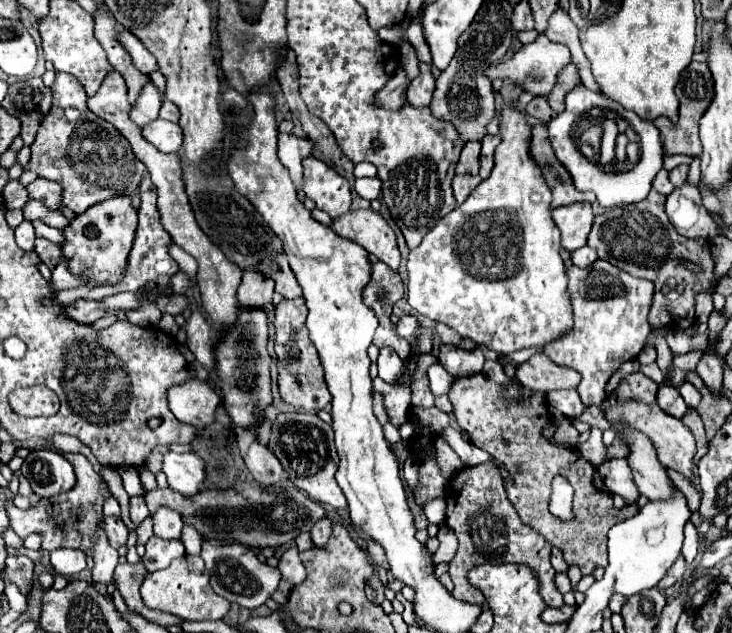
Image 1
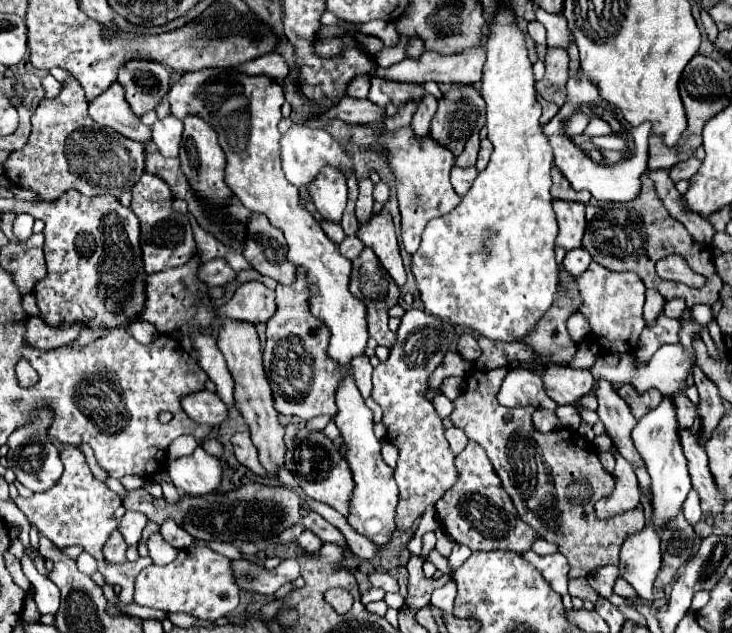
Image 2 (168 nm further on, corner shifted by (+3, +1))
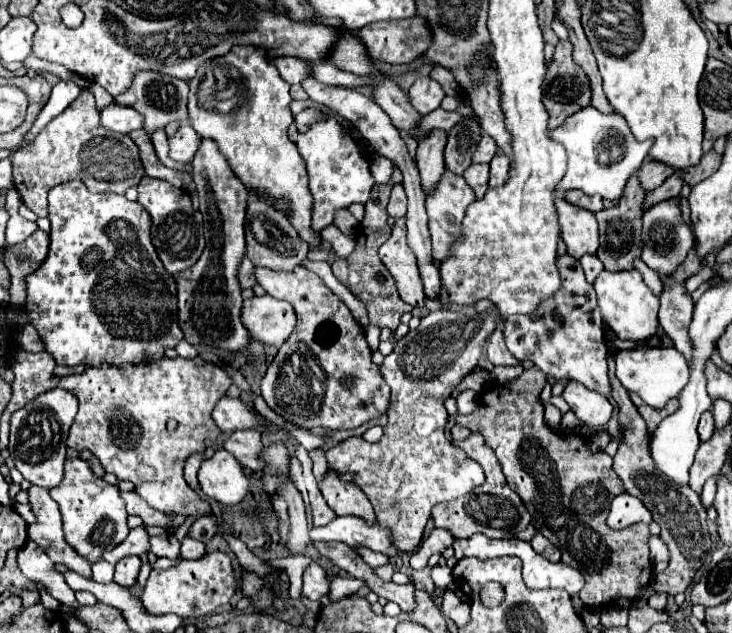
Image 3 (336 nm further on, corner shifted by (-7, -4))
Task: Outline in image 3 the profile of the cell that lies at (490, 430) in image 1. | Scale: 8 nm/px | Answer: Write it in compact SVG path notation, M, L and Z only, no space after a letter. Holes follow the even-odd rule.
M539 369L523 371L517 379L497 387L497 391L487 393L481 399L481 405L469 413L469 415L457 415L457 425L467 427L471 433L479 433L485 437L485 443L495 451L503 475L507 479L507 485L523 499L527 511L533 517L533 527L543 533L561 553L561 561L565 565L581 569L585 575L585 587L579 591L581 601L585 601L585 607L601 609L611 599L625 597L633 601L637 597L637 591L641 587L647 587L653 577L651 557L649 557L649 525L637 523L629 525L627 529L613 531L607 527L605 519L609 513L609 503L615 495L623 493L623 483L619 481L617 473L613 471L613 459L605 451L593 453L591 447L581 439L579 435L567 433L561 435L545 425L543 421L543 403L541 403L541 391L547 383L545 373L539 373Z

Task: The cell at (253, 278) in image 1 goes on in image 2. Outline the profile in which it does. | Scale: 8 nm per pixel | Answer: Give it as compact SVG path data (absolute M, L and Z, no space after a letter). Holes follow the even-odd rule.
M245 282L235 290L233 298L221 306L219 314L239 322L259 324L259 322L269 322L275 310L277 304L273 290L269 290L261 282Z

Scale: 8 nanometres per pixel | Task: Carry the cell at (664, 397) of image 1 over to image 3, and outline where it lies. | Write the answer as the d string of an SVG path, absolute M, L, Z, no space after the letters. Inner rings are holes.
M705 411L701 415L701 421L699 421L699 437L701 437L701 441L707 441L711 437L711 433L713 433L713 415L711 415L711 411Z

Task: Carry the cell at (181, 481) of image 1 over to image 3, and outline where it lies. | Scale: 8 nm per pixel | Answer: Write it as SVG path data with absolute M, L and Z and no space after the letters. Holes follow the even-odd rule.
M217 449L213 457L201 463L197 479L203 493L221 505L237 505L247 495L249 481L241 465L225 449Z

